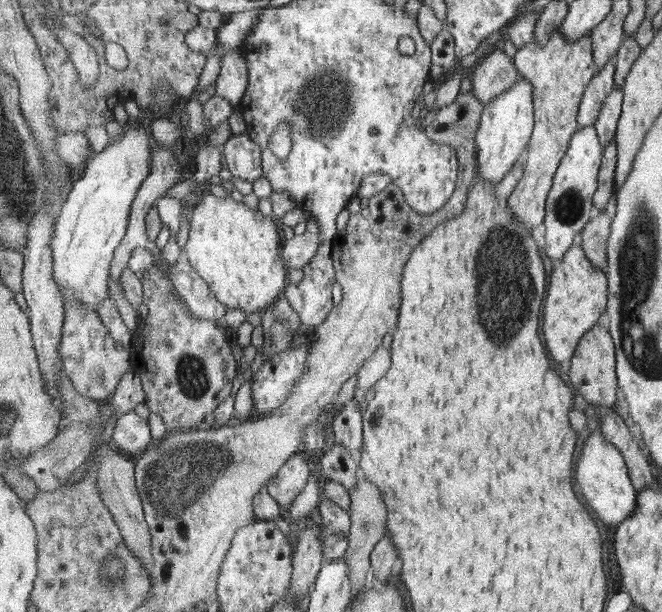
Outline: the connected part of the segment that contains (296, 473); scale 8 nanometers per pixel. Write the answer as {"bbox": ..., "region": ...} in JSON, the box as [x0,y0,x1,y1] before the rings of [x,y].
{"bbox":[267,453,311,509],"region":[[[301,453],[293,455],[279,470],[279,473],[267,485],[267,491],[279,502],[280,506],[288,509],[295,498],[305,490],[311,470],[307,458]]]}

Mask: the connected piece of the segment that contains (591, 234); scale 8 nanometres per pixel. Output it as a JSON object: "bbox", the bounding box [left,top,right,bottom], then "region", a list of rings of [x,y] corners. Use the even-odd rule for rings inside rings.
{"bbox":[578,210,614,273],"region":[[[605,210],[595,213],[578,240],[578,243],[585,248],[591,264],[595,264],[595,268],[606,273],[608,272],[608,240],[611,236],[613,220],[614,218],[611,218]]]}

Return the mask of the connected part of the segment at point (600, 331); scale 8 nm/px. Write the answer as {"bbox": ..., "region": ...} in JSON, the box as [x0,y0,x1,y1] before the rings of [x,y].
{"bbox":[568,325,617,412],"region":[[[595,325],[586,335],[583,335],[574,357],[570,360],[568,374],[570,385],[575,392],[581,394],[593,408],[601,408],[601,412],[615,406],[617,403],[617,354],[614,337],[609,328]]]}

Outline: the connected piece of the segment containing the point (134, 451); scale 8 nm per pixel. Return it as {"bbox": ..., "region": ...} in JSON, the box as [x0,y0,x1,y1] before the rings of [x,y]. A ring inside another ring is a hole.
{"bbox":[112,411,154,457],"region":[[[133,411],[119,418],[112,444],[119,451],[126,451],[134,457],[144,454],[154,444],[149,418]]]}

